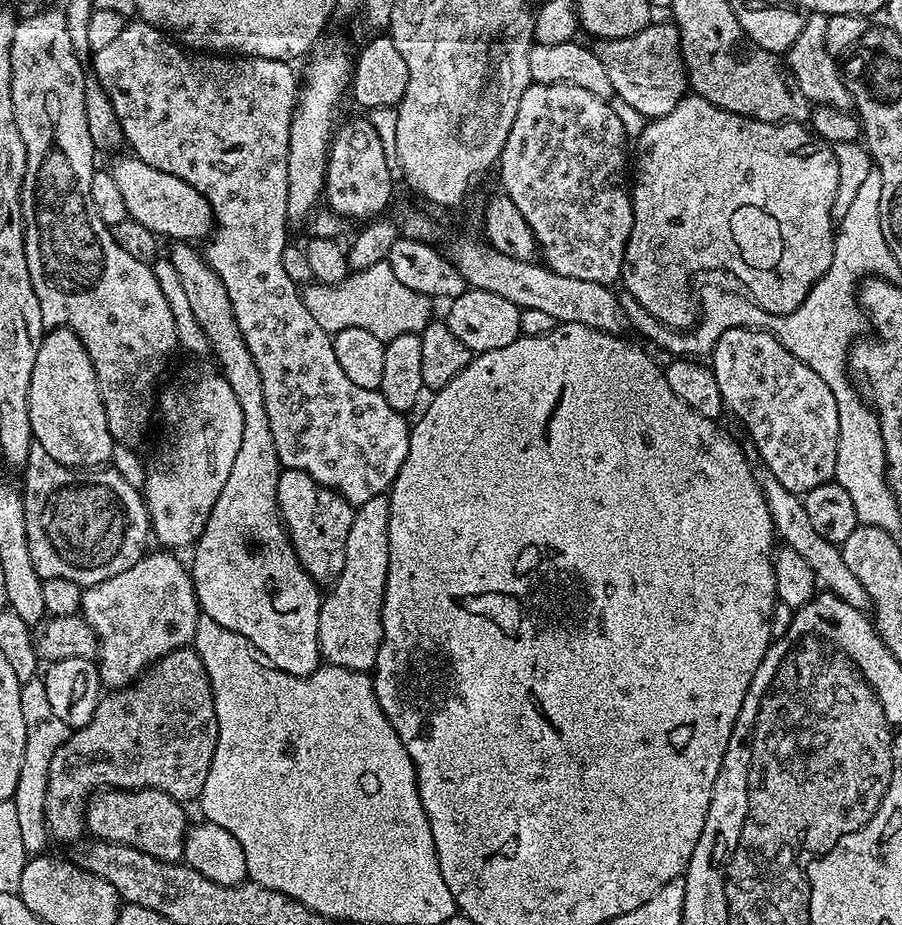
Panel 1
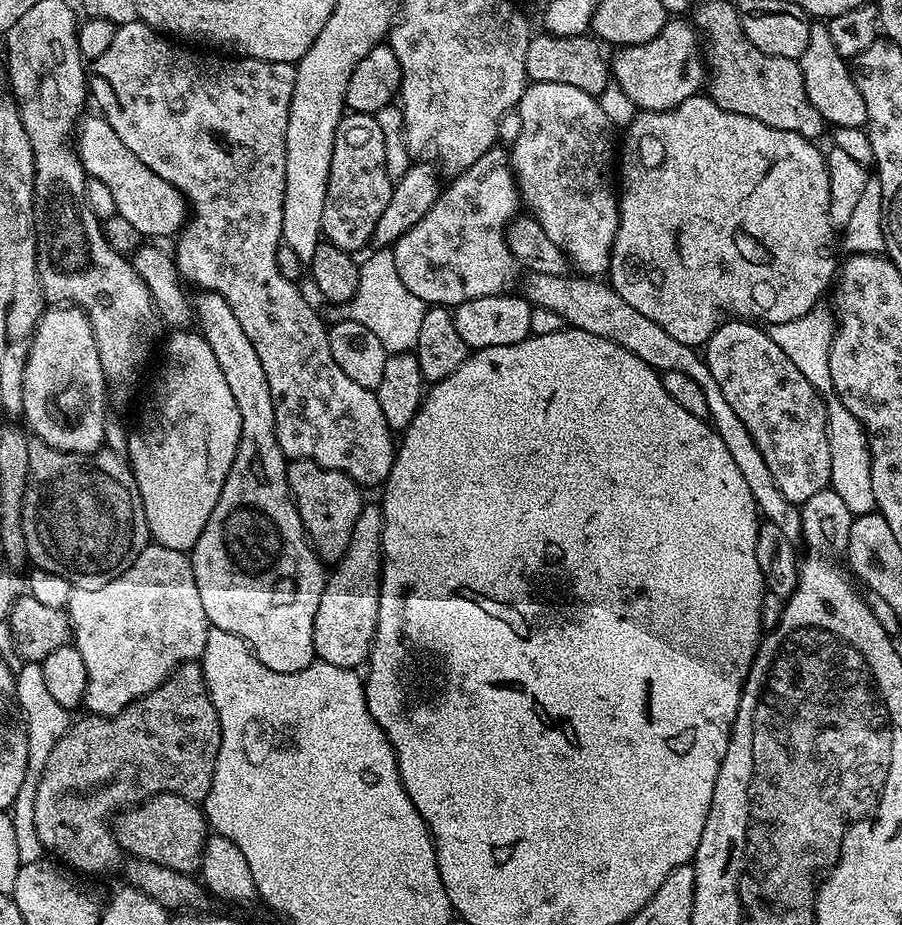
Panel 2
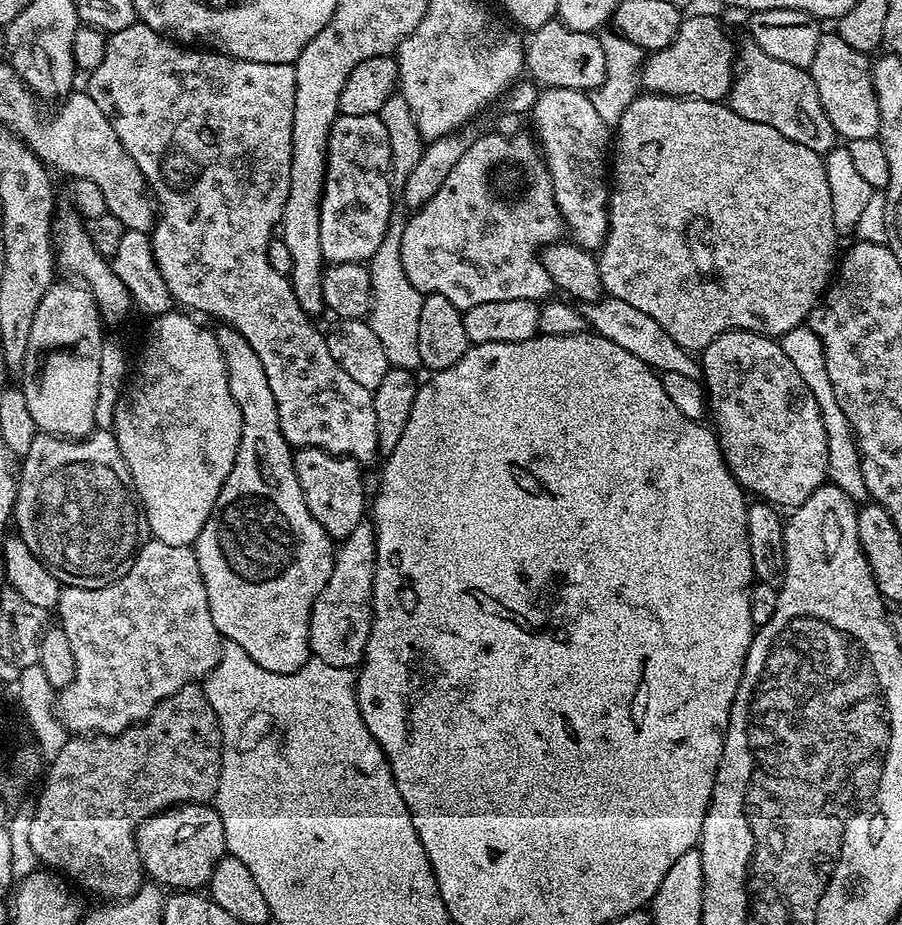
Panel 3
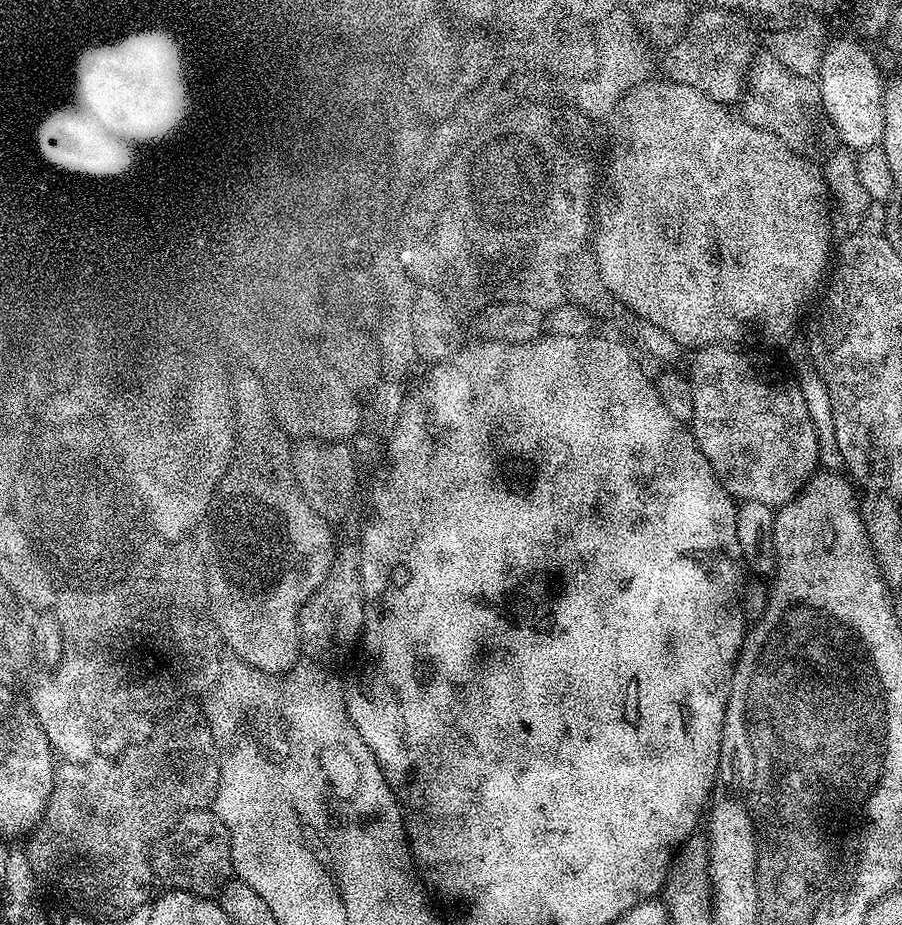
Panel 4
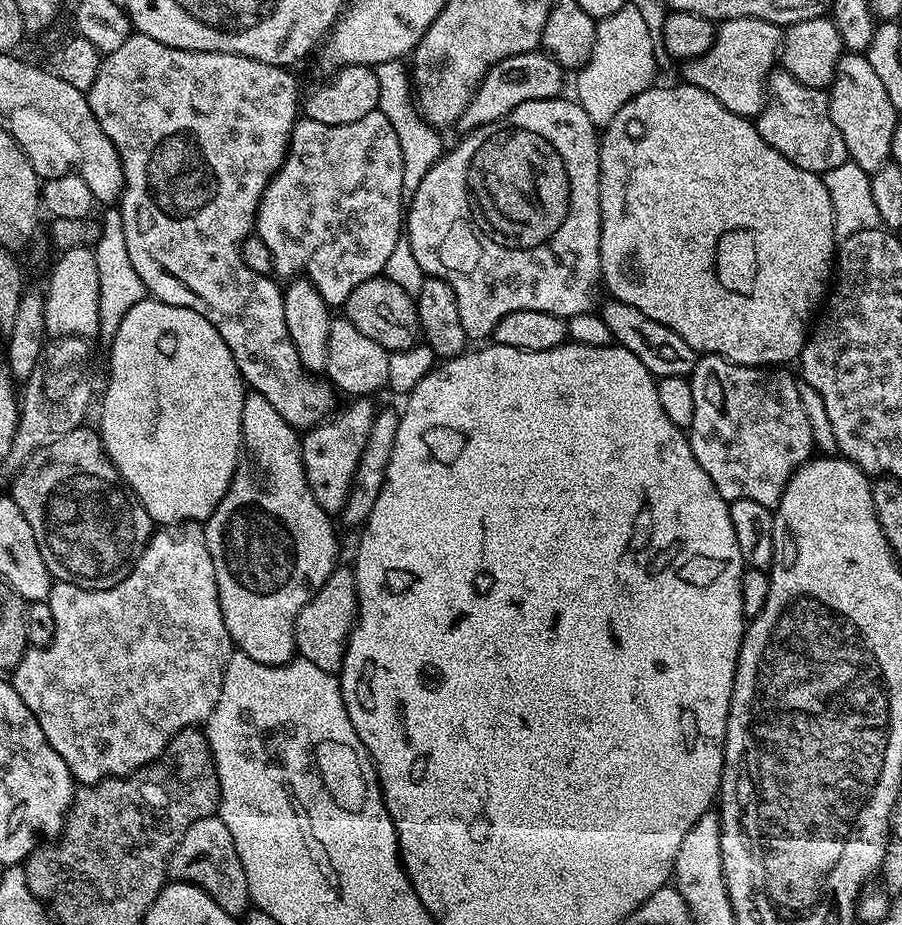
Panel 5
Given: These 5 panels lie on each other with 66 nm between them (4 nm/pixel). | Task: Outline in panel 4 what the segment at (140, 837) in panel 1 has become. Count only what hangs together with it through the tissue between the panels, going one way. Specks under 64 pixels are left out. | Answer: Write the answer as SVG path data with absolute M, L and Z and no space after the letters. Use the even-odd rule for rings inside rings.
M188 808L180 814L175 824L174 828L170 826L165 830L155 831L149 837L148 843L145 843L144 857L152 874L152 884L168 894L185 892L188 896L211 897L232 864L232 843L226 830L226 822L222 822L222 818L212 808Z

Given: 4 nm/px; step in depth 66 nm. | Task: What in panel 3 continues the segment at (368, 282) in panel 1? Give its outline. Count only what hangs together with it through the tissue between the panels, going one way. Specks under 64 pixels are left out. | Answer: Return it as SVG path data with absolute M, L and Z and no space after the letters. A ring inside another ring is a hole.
M399 223L389 224L382 238L382 246L374 253L367 265L372 279L372 306L370 323L374 334L378 334L378 342L382 342L382 350L386 350L386 358L393 368L416 370L421 367L418 358L418 314L422 314L424 296L406 278L406 270L402 266L402 234L403 227Z

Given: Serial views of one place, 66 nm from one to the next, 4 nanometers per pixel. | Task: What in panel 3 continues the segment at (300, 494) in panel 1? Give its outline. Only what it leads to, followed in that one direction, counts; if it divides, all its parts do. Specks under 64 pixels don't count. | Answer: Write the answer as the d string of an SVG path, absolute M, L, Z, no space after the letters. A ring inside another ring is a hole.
M321 448L295 449L292 465L298 478L298 486L302 486L302 498L306 498L310 514L314 514L316 521L333 541L339 542L347 538L350 530L354 530L354 526L358 526L366 516L364 480L360 477L361 465L349 456L334 456Z

